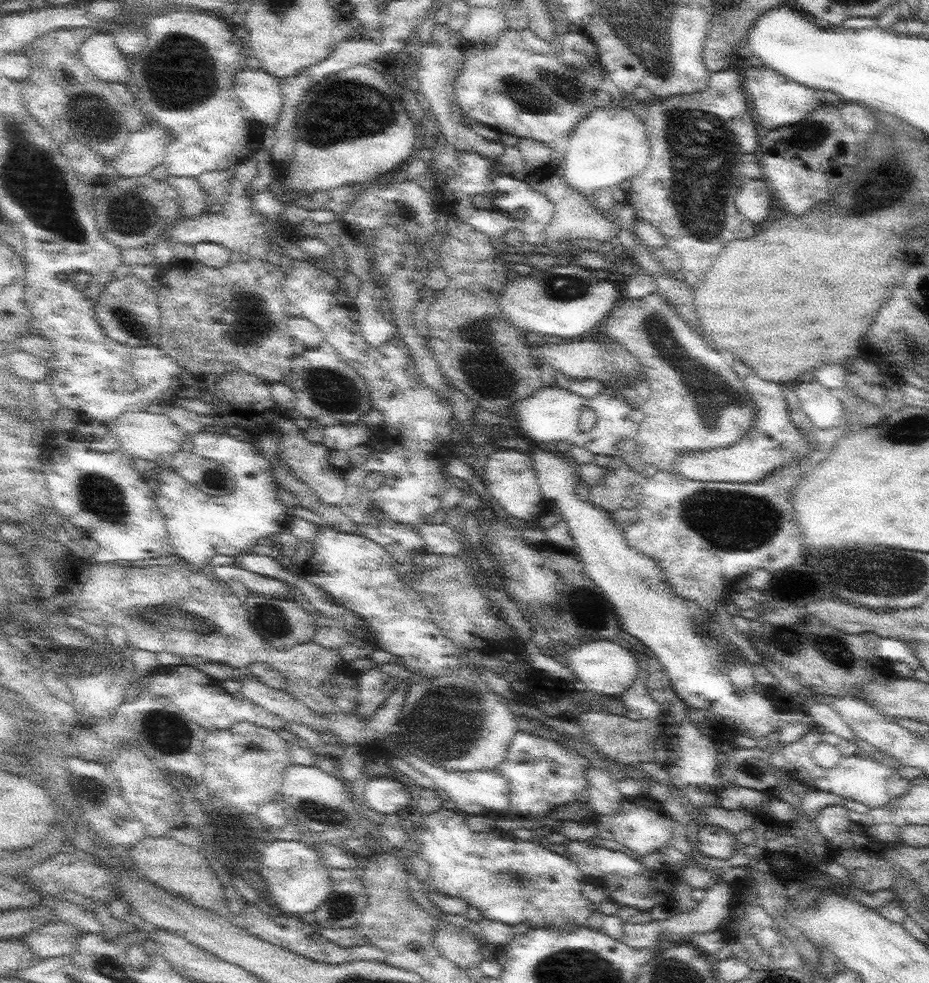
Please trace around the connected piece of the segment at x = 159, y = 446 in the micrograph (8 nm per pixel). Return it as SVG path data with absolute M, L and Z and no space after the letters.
M130 412L122 414L116 422L108 424L107 429L118 439L120 450L126 450L132 458L153 461L157 464L171 460L181 449L188 438L185 428L176 425L166 414L152 412Z

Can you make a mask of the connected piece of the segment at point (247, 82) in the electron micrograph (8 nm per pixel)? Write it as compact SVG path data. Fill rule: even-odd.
M243 67L234 74L234 91L263 126L277 125L285 102L280 80L264 69Z

